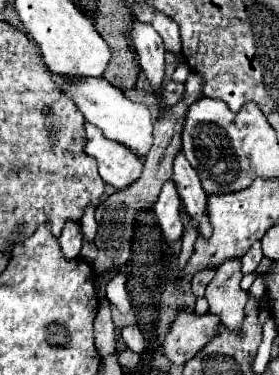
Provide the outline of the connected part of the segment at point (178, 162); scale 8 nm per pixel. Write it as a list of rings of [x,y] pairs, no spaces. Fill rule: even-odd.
[[[177,153],[175,161],[173,161],[173,181],[185,203],[187,213],[197,221],[197,227],[199,227],[203,239],[209,239],[211,223],[207,217],[207,195],[201,187],[201,181],[199,181],[195,169],[189,165],[185,155],[181,155],[181,153]]]

